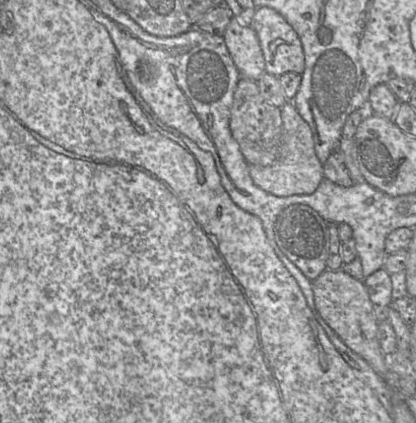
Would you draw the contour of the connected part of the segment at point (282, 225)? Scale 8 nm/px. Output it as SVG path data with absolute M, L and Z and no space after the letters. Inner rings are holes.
M294 204L286 207L275 224L275 238L284 254L310 281L327 270L329 222L308 205Z

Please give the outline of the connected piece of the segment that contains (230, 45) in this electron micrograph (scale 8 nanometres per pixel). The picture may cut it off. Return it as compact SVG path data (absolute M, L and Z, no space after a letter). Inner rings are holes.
M232 16L223 38L234 64L240 72L241 78L258 81L265 73L265 59L255 30L250 25L241 25L238 20Z

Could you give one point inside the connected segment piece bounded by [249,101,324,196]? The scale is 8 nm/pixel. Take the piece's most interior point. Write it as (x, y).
(297, 170)

